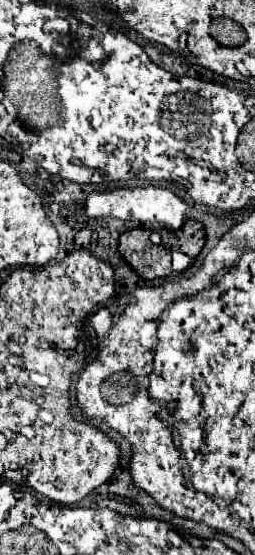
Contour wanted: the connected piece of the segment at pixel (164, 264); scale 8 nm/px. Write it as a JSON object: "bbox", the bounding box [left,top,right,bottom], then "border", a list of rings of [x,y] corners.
{"bbox":[120,228,172,280],"border":[[[134,228],[120,236],[120,254],[144,280],[166,278],[172,274],[172,248],[170,244],[152,244],[150,230]]]}

